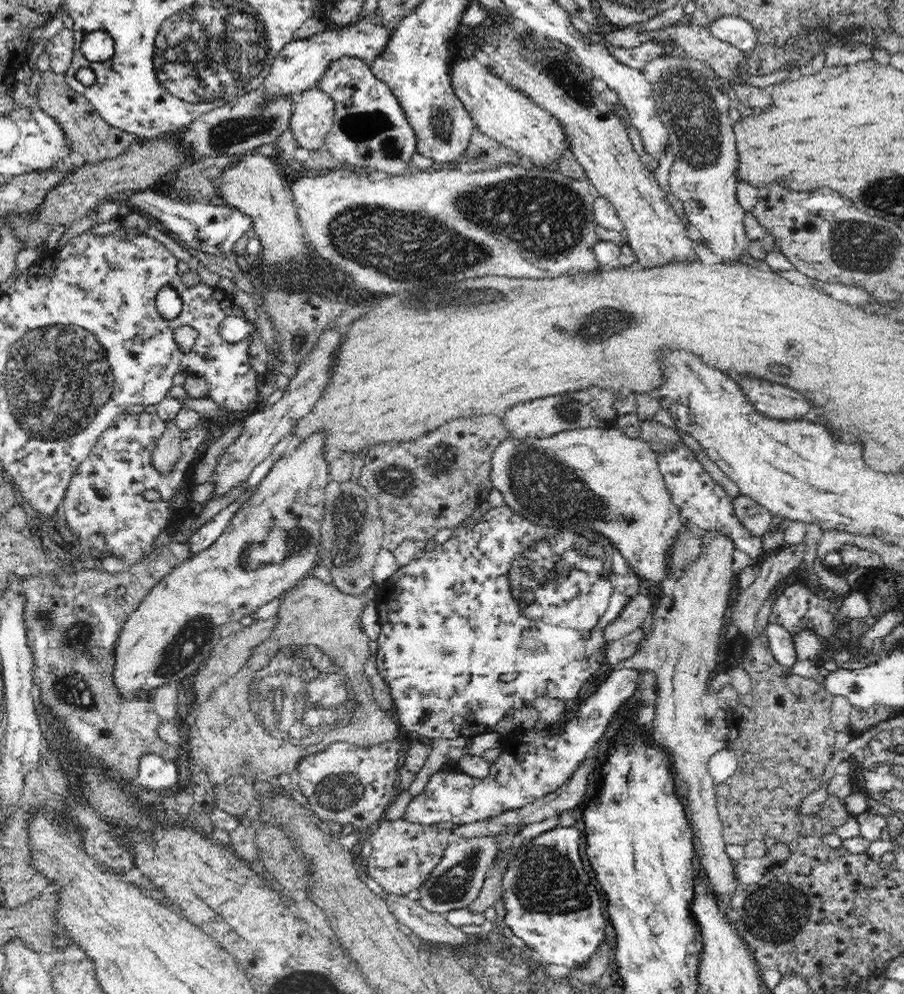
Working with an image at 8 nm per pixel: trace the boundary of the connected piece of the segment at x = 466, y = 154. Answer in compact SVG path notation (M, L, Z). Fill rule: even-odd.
M478 129L472 134L466 150L453 162L453 167L464 173L500 170L502 166L520 168L522 156Z

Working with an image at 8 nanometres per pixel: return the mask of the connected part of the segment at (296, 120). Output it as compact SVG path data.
M318 85L296 96L291 129L294 139L305 149L315 152L324 144L324 136L333 128L337 101Z

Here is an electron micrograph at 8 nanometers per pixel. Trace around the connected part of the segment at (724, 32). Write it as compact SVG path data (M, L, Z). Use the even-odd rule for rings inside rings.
M728 15L706 26L713 35L724 42L733 44L740 50L754 50L758 46L758 33L742 17Z

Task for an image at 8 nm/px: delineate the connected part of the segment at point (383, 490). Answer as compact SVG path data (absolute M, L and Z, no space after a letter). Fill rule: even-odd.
M500 414L473 415L448 422L419 438L410 441L382 441L376 443L363 453L364 466L358 474L357 481L380 505L383 522L383 548L394 551L404 542L432 542L442 528L456 529L464 525L472 510L481 502L480 494L488 496L496 487L492 481L492 458L500 446L508 440Z

